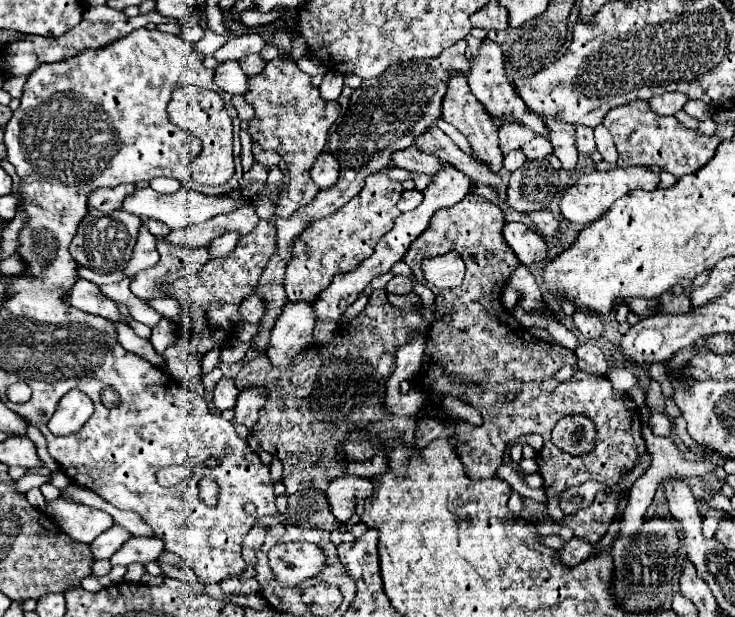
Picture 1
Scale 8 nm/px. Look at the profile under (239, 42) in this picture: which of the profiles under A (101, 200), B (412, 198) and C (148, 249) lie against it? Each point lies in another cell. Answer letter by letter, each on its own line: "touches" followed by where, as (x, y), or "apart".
A: apart
B: apart
C: apart

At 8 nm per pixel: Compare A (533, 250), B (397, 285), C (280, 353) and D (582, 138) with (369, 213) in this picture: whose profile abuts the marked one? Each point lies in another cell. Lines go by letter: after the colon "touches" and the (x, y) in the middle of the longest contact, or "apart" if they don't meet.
A: apart
B: apart
C: touches (299, 300)
D: apart

